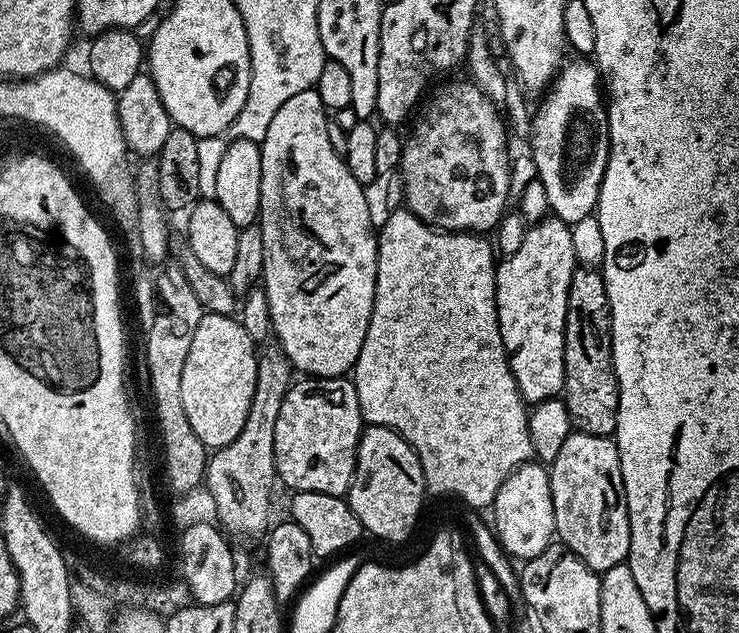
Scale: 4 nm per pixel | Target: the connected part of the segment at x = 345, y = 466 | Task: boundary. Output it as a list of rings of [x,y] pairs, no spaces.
[[[344,376],[297,379],[285,394],[274,427],[274,458],[279,483],[293,493],[344,496],[354,474],[361,431],[360,403],[351,379]]]

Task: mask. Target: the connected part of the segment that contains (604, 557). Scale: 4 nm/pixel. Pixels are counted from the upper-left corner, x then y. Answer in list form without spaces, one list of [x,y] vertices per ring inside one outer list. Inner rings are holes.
[[[572,431],[558,458],[548,468],[554,502],[555,535],[591,572],[602,574],[625,563],[630,550],[630,524],[620,473],[620,455],[612,436]]]

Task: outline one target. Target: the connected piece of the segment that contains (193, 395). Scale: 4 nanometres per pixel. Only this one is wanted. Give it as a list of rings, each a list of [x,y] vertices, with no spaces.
[[[208,312],[198,322],[194,342],[190,342],[190,354],[186,354],[186,366],[182,366],[182,410],[186,410],[186,418],[190,418],[190,426],[205,448],[215,450],[228,446],[242,433],[256,390],[257,353],[257,345],[247,336],[239,319]]]

